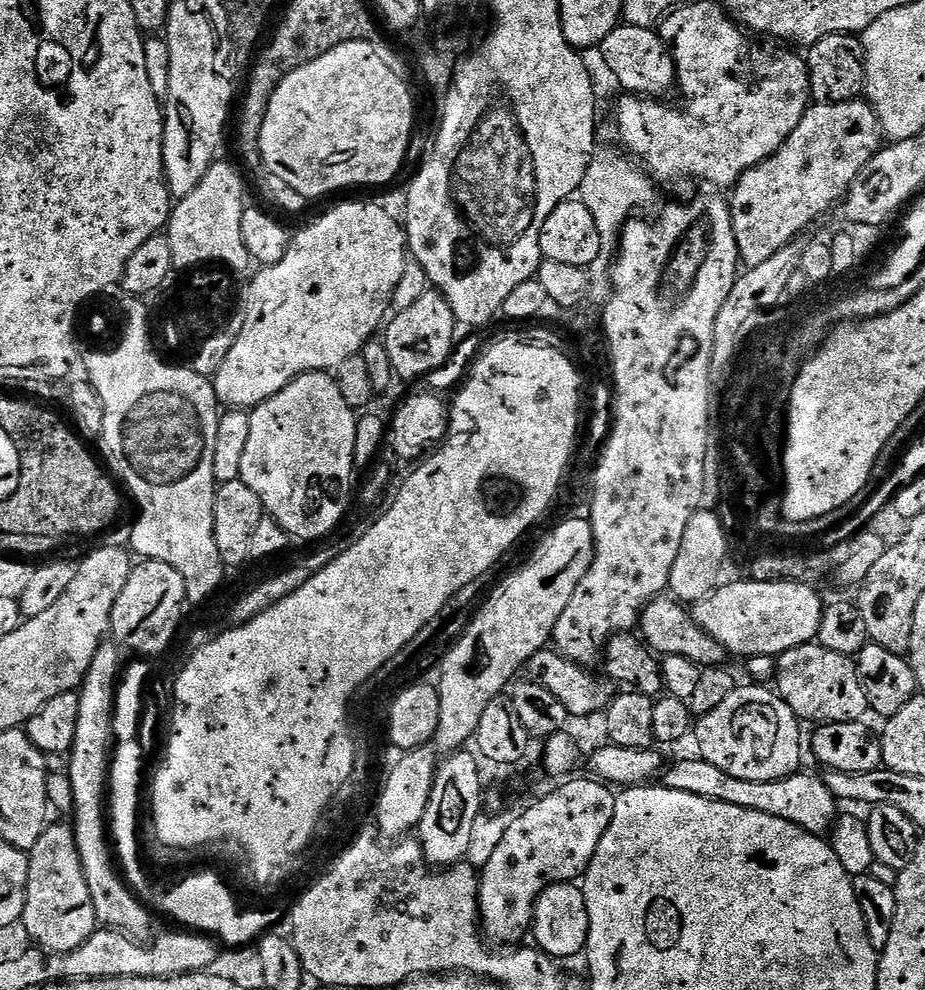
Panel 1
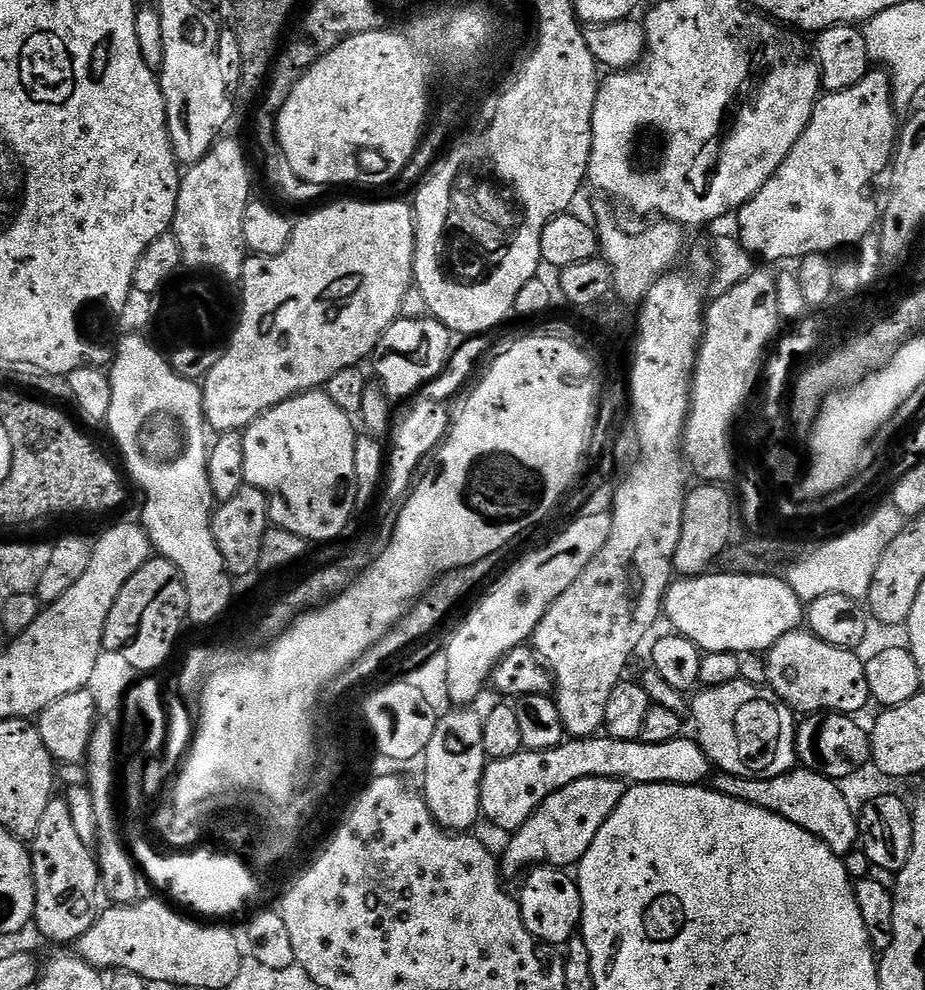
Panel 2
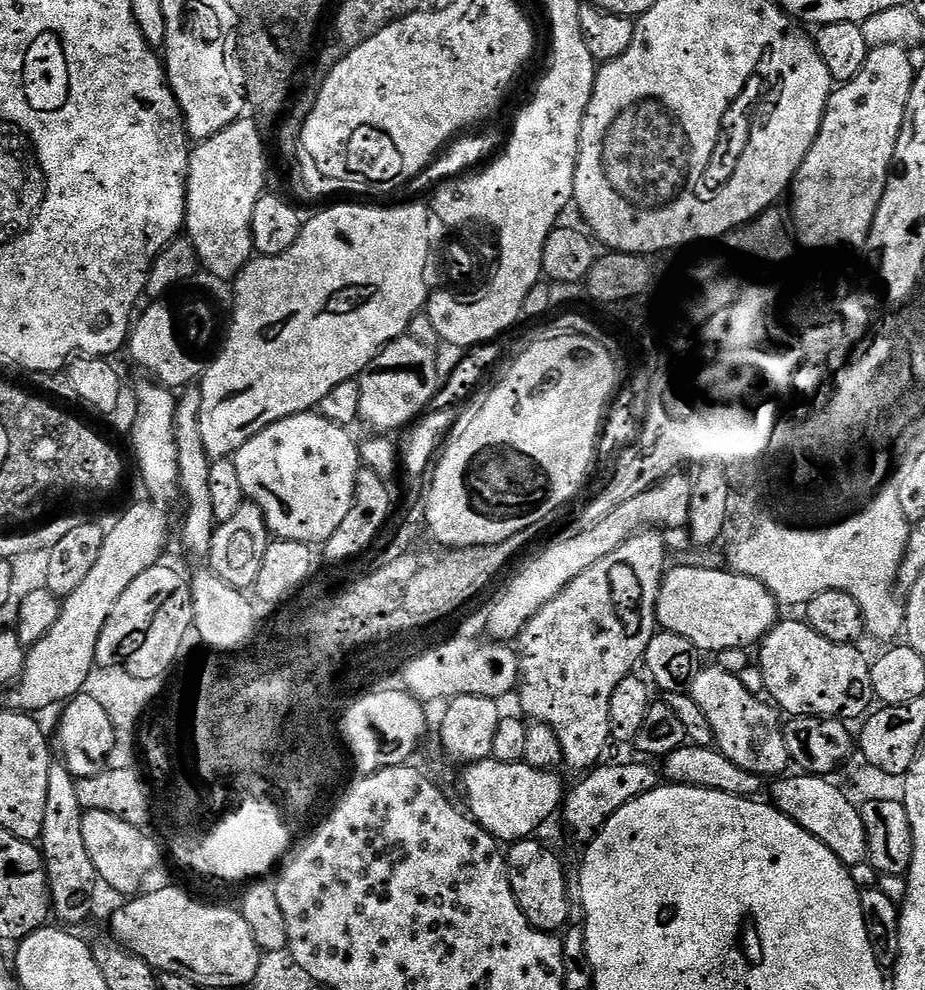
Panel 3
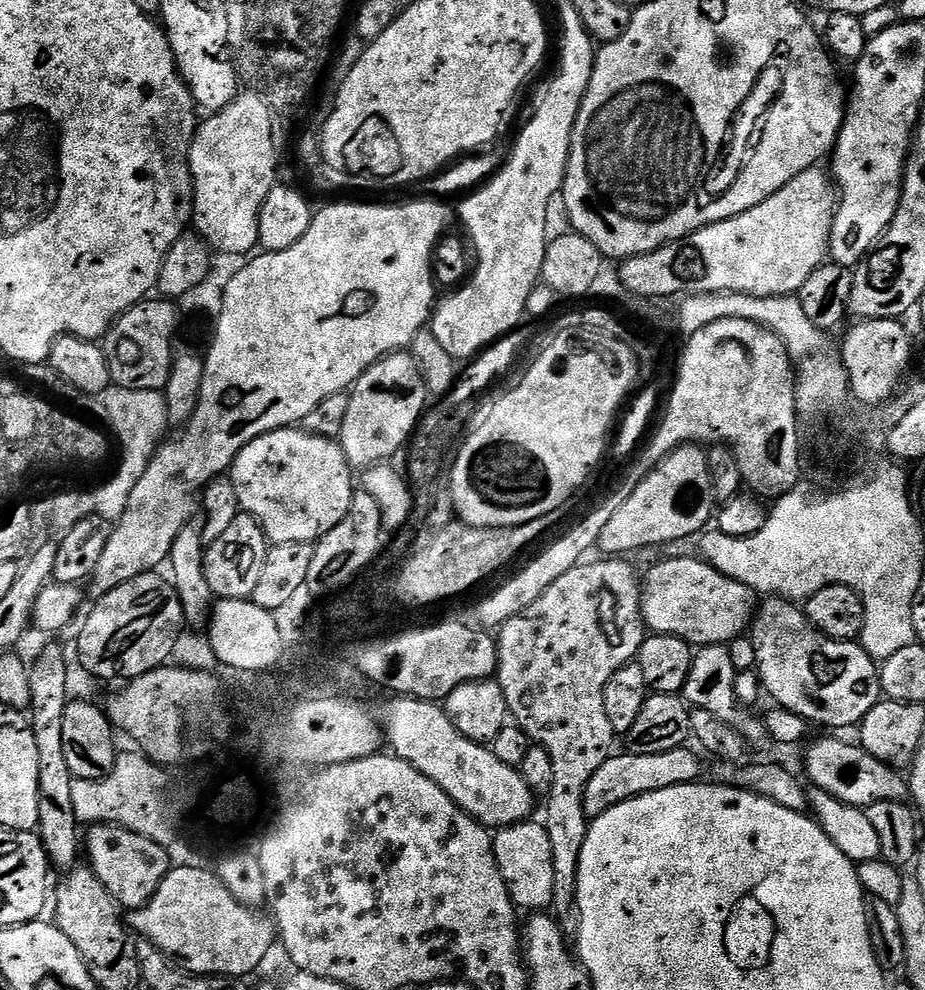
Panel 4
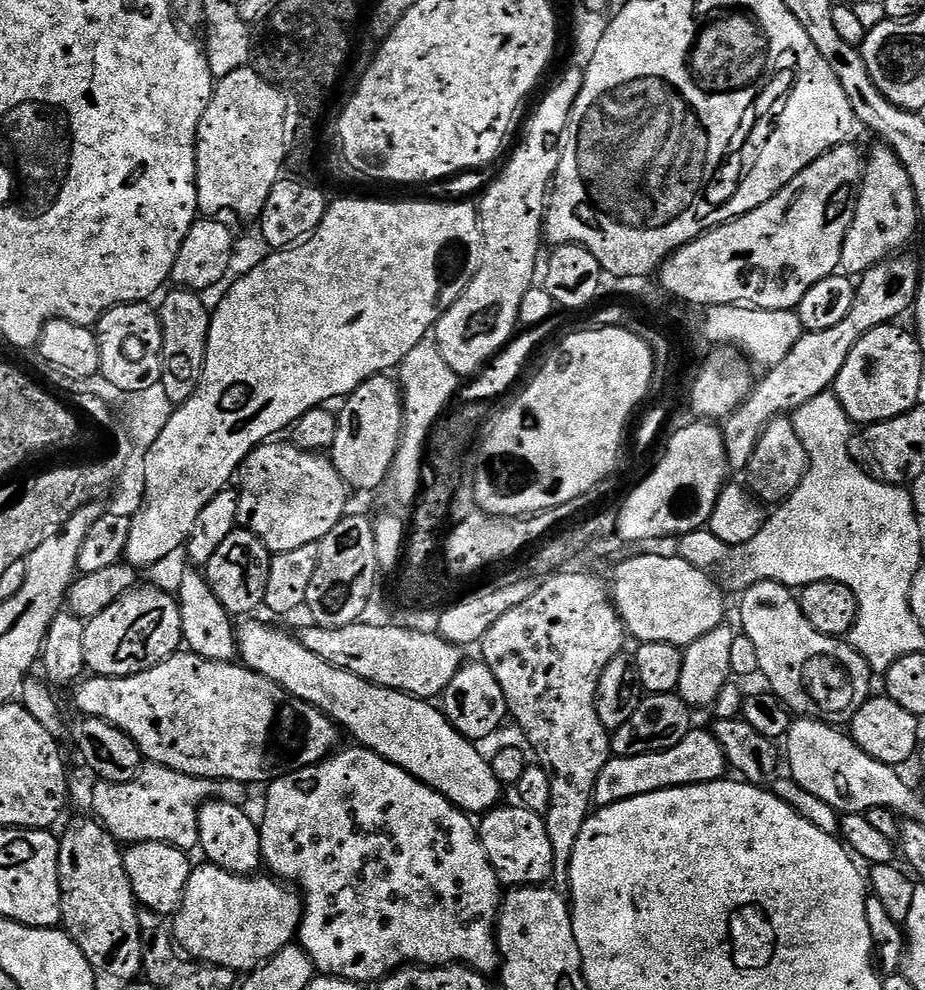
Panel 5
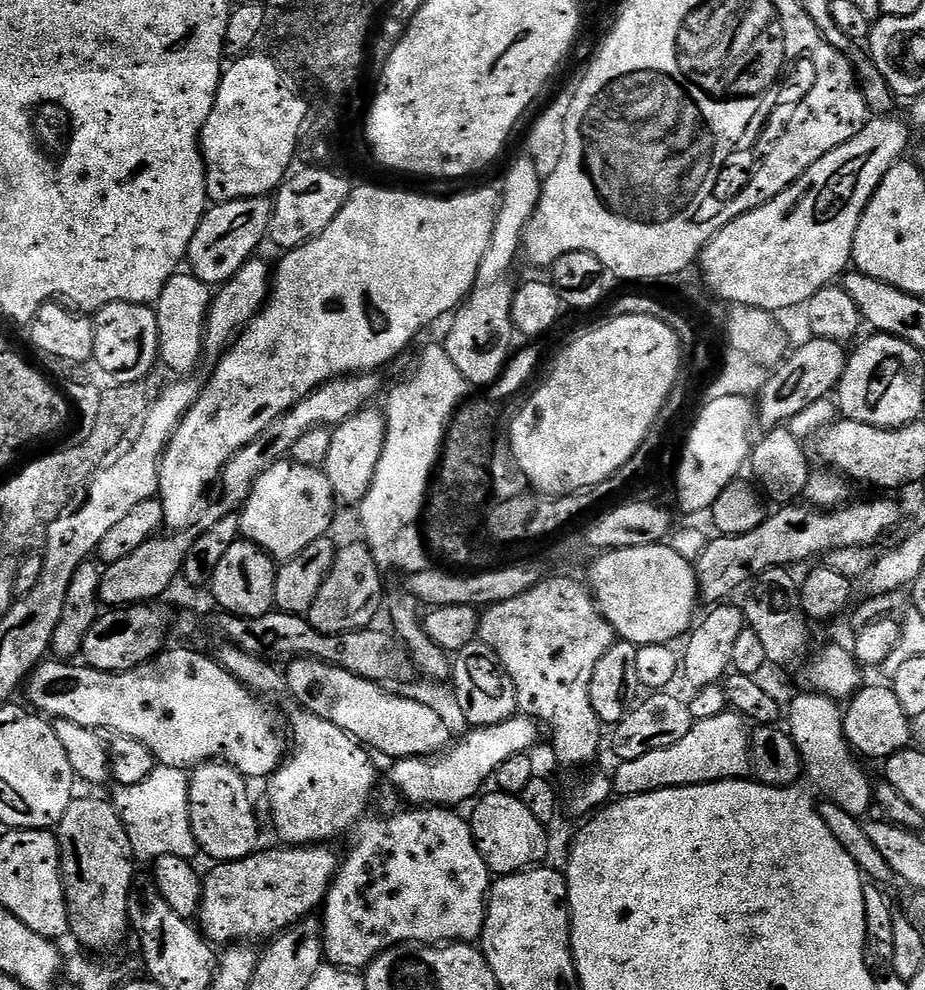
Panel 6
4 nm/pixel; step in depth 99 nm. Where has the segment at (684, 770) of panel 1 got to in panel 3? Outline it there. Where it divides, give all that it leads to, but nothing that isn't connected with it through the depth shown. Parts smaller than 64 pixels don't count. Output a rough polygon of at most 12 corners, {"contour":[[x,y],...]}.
{"contour":[[816,773],[773,783],[771,803],[849,868],[868,834],[845,789]]}

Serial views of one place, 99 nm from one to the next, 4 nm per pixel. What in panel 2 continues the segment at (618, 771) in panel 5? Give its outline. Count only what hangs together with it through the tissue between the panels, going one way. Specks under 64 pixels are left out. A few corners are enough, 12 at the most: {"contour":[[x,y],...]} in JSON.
{"contour":[[601,776],[550,794],[511,833],[503,875],[579,865],[623,805]]}

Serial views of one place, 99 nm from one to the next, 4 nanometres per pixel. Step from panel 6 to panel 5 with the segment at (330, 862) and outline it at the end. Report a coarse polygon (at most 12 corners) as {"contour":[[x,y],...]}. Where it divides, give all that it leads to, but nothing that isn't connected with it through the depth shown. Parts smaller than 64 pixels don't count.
{"contour":[[193,867],[170,924],[237,974],[297,939],[304,901],[268,874]]}

